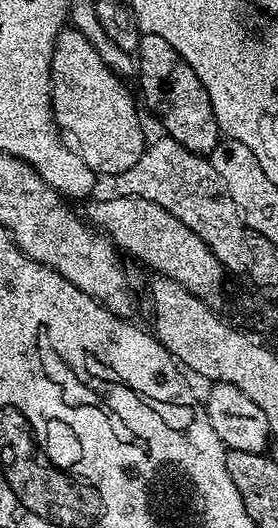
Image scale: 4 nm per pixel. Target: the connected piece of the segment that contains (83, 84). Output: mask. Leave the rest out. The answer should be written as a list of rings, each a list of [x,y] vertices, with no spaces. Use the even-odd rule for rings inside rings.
[[[65,27],[55,39],[56,46],[52,52],[52,115],[56,124],[69,138],[72,136],[77,141],[75,144],[80,158],[95,173],[109,177],[122,174],[138,163],[146,148],[136,101],[131,91],[120,82],[123,80],[104,65],[94,45],[79,29]]]

